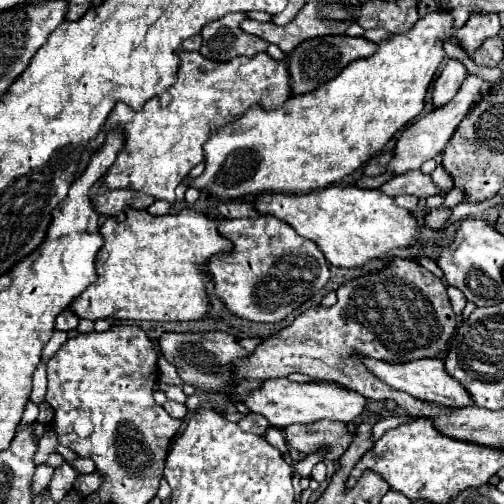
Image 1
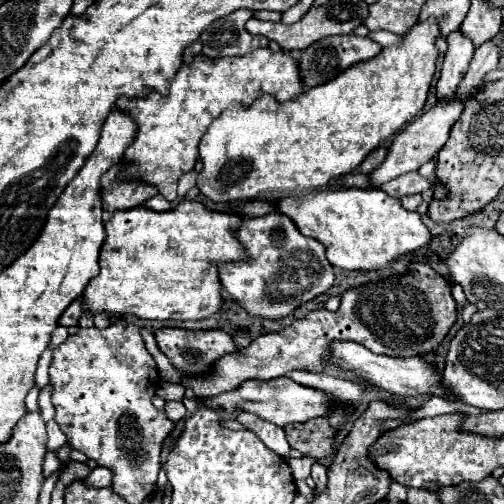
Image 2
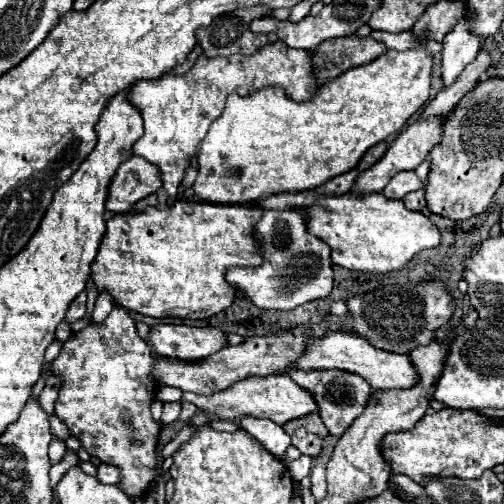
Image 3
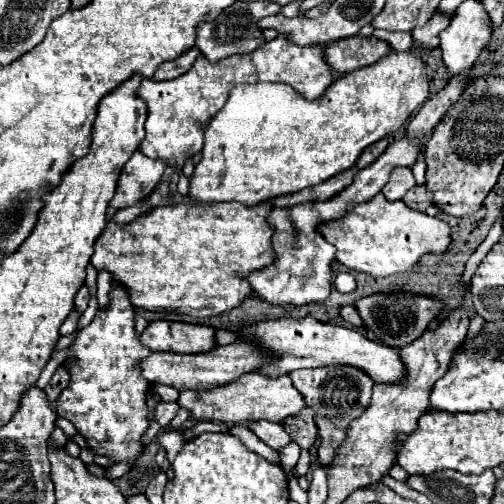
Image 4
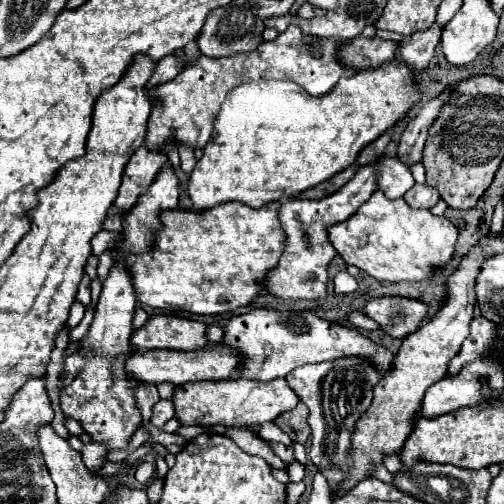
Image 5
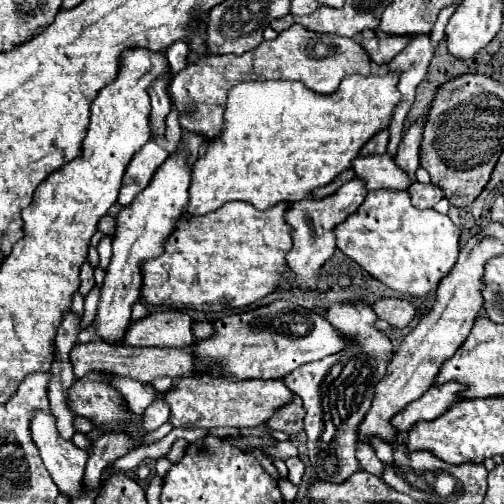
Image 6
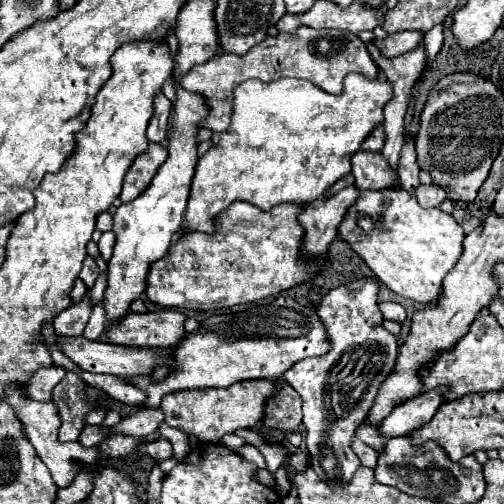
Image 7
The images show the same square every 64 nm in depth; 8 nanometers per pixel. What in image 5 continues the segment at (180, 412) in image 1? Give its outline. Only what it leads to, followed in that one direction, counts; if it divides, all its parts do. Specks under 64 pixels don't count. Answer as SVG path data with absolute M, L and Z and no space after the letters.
M160 400L154 404L152 408L152 418L150 418L150 424L160 428L164 422L168 422L170 418L174 416L174 404L170 400Z

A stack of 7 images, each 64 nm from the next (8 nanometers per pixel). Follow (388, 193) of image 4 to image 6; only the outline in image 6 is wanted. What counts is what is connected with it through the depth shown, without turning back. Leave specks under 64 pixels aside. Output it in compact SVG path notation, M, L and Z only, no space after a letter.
M388 154L358 156L352 162L352 170L356 176L360 176L360 180L364 180L368 190L406 190L410 186L408 176L394 164L394 160Z

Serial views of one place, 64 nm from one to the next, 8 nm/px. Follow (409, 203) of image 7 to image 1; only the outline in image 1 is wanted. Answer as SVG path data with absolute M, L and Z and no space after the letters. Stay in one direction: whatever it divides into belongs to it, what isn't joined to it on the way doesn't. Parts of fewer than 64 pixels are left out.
M330 186L324 192L310 194L264 194L256 200L256 208L288 222L300 236L314 240L326 260L340 268L362 268L370 260L382 258L396 248L410 248L420 240L416 216L396 206L394 198L384 196L380 190Z

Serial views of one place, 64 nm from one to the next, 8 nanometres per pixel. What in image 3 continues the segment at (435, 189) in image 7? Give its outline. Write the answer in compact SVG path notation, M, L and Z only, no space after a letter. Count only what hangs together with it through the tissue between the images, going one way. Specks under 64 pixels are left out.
M420 190L420 192L412 192L412 194L404 196L404 204L406 204L408 210L422 210L422 208L426 208L424 190Z

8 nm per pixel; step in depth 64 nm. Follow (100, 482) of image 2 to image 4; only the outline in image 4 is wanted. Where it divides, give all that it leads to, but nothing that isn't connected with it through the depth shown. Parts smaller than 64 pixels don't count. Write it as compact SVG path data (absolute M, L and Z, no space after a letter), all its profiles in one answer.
M114 463L107 467L107 478L110 480L118 479L125 475L131 466L128 463Z

